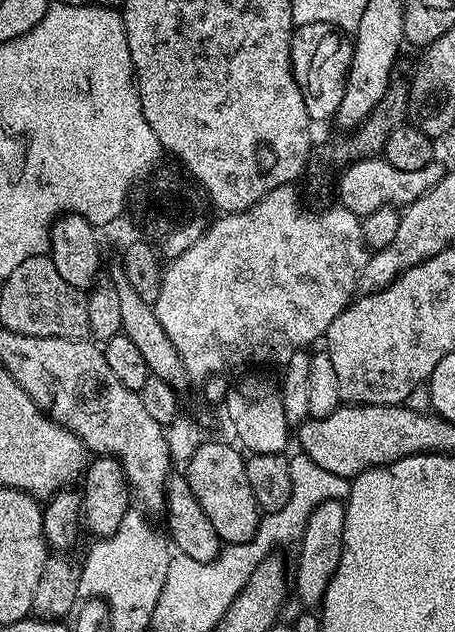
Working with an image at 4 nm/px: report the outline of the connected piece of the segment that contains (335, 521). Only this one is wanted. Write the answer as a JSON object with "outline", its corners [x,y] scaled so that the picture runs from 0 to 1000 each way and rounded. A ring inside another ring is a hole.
{"outline":[[[714,791],[681,810],[664,853],[651,862],[655,894],[642,899],[642,937],[655,941],[666,964],[697,964],[716,948],[721,921],[730,921],[756,870],[756,820],[763,813],[760,799],[747,791]]]}

